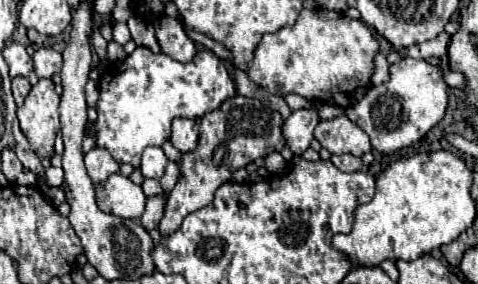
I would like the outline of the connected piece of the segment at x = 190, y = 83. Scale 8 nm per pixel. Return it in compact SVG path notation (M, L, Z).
M136 47L124 61L110 63L98 87L98 119L88 127L86 135L92 135L96 147L106 149L114 161L130 163L132 167L140 167L142 151L148 145L162 147L170 139L172 119L200 119L236 93L226 65L212 51L200 51L192 61L180 63L164 53L152 53L146 47Z

